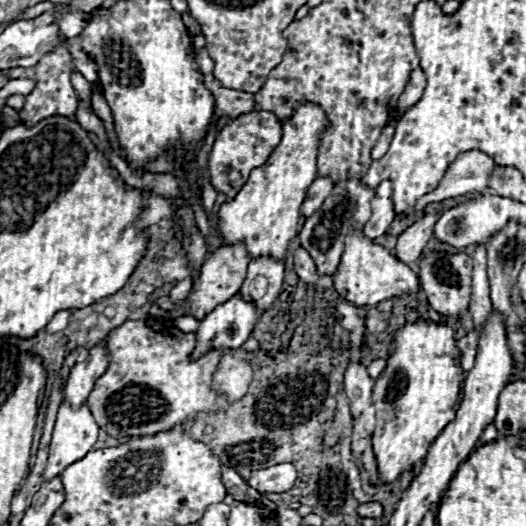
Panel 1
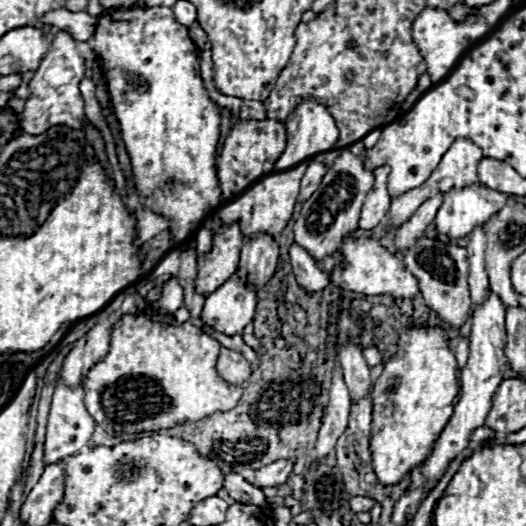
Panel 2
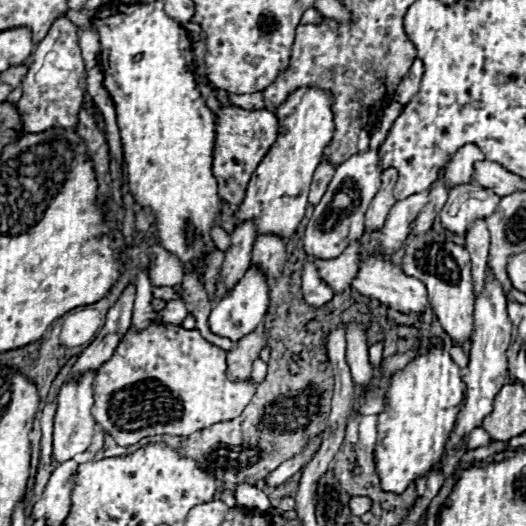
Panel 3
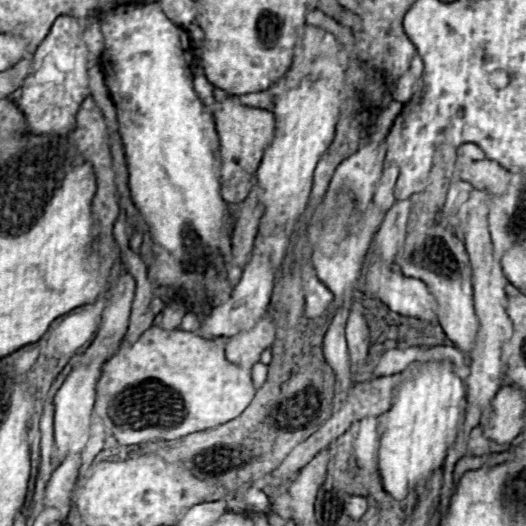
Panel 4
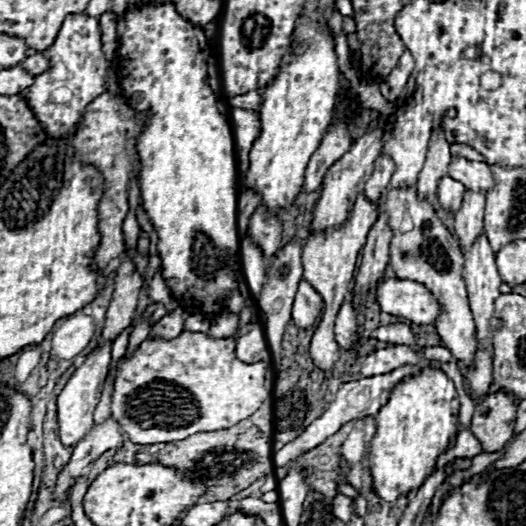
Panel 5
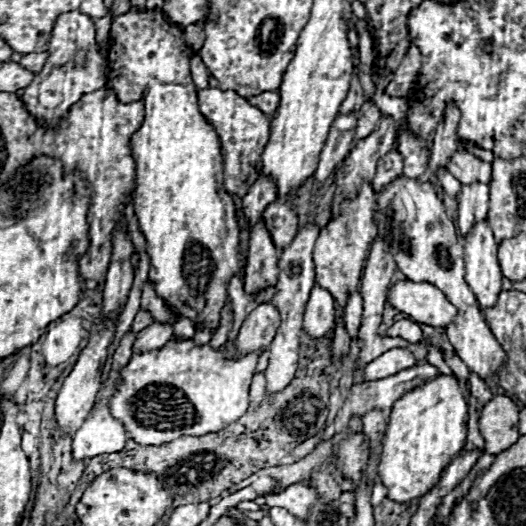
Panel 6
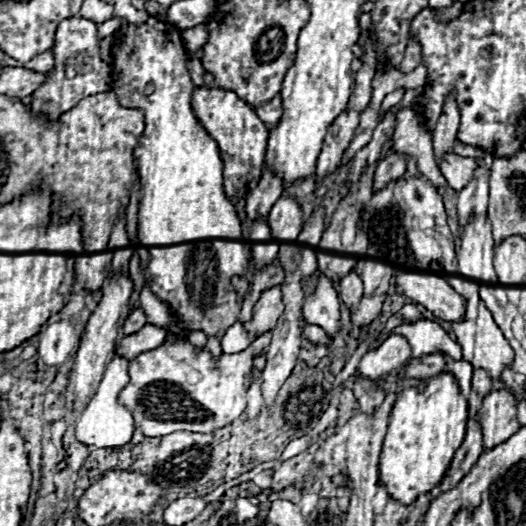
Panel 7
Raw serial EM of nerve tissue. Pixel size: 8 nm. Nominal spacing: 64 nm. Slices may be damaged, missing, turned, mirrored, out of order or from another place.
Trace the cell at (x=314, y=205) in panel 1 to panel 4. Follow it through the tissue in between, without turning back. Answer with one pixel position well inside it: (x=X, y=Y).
(x=325, y=169)

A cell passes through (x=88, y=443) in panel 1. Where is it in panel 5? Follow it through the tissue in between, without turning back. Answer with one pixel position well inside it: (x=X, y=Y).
(x=77, y=402)

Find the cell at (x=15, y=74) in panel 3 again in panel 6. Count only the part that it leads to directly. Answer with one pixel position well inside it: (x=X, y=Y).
(x=34, y=62)

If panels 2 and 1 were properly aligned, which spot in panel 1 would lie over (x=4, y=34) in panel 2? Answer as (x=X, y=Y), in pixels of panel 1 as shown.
(x=0, y=29)

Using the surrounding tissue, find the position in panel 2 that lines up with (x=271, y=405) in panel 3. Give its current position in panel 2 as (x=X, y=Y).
(x=267, y=400)

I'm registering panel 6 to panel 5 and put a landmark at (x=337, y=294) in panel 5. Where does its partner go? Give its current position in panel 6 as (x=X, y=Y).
(x=348, y=293)

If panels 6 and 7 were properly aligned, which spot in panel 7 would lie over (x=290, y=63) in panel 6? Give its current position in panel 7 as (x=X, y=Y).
(x=289, y=69)

